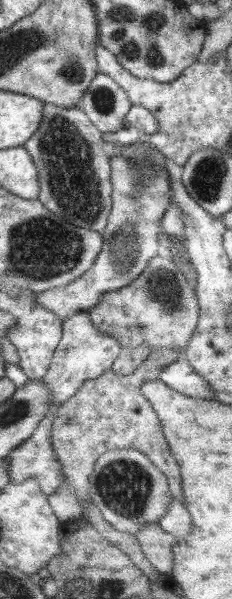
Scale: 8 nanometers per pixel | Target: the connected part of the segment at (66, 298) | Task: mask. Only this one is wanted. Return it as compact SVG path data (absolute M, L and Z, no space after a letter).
M141 141L123 148L118 156L110 159L111 209L107 226L101 232L104 244L92 268L66 286L35 296L39 304L62 320L101 302L105 292L117 291L130 284L148 266L149 260L162 252L157 235L173 195L169 172L178 169L162 152Z

